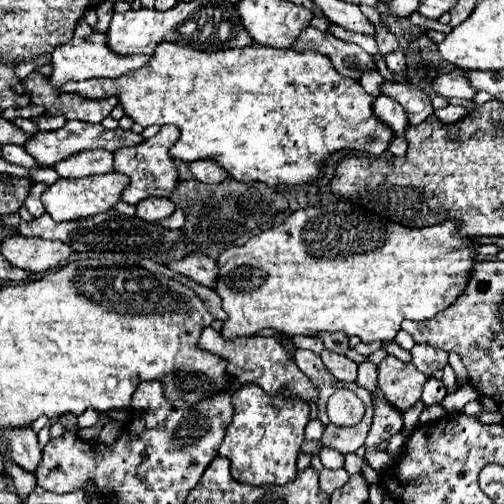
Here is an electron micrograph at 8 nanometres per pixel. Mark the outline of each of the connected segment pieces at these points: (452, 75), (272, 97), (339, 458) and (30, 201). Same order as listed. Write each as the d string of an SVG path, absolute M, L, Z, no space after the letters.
M455 68L453 72L445 72L445 74L439 74L437 78L433 78L431 88L433 88L433 94L443 96L443 98L471 100L473 94L475 94L475 90L465 80L463 70L459 70L459 68Z
M171 42L157 44L147 66L125 74L119 80L83 80L67 82L59 88L61 92L75 92L83 98L109 98L119 96L119 104L125 110L125 116L143 128L151 124L175 124L161 126L161 130L137 144L135 148L123 148L113 152L115 170L129 176L129 186L123 190L121 200L127 204L137 204L149 196L169 196L177 184L175 162L195 162L213 158L223 166L235 180L249 182L259 180L269 186L277 184L303 184L319 176L321 164L337 150L361 150L373 156L379 156L387 150L393 130L387 128L373 116L369 96L359 82L339 76L331 60L319 52L295 52L295 50L277 50L263 46L247 46L237 50L217 50L205 52L175 46Z
M321 448L321 452L319 452L319 456L321 456L321 462L323 462L323 466L325 468L341 468L343 466L343 454L341 452L335 452L333 448Z
M39 182L32 185L29 196L25 200L25 208L29 210L31 216L41 216L45 214L45 208L43 208L43 202L41 202L41 194L46 190L47 185L45 183Z

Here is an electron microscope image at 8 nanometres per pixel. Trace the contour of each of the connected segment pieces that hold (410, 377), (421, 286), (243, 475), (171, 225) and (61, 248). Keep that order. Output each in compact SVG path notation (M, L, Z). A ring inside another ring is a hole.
M387 356L377 366L377 370L379 390L393 406L399 406L399 410L407 410L417 400L421 400L421 390L427 376L423 376L413 364L405 364L395 356Z
M339 200L335 204L329 204L327 208L307 208L307 210L297 210L289 218L285 218L283 224L263 230L261 234L253 236L247 244L243 246L231 246L223 250L217 258L219 274L213 290L221 296L223 310L227 314L227 320L223 322L221 336L225 340L237 338L237 336L249 336L257 334L263 328L277 328L279 332L287 336L315 336L319 332L347 332L347 336L359 336L361 342L379 342L379 340L393 340L395 334L399 332L399 326L403 320L429 320L437 312L445 310L449 304L455 302L455 298L463 292L469 274L471 274L471 264L473 264L473 248L479 248L477 244L471 244L469 238L463 238L457 234L457 226L453 220L447 220L437 226L427 226L427 228L405 228L399 224L393 224L389 220L381 220L373 214L365 214L359 208L353 208L349 202Z
M243 384L233 394L233 420L227 426L227 434L223 444L219 446L219 454L231 460L231 474L239 482L247 484L287 484L297 476L297 454L303 444L303 430L309 422L309 404L303 404L303 400L291 400L291 396L285 396L279 392L279 396L267 396L263 388L257 384Z
M177 208L177 210L171 214L171 218L165 218L165 220L161 220L161 222L157 222L157 224L163 226L163 228L167 228L167 230L179 230L179 228L183 226L183 222L185 222L183 210Z
M13 234L7 236L7 240L3 240L1 254L11 266L31 272L45 272L49 268L55 268L61 260L65 260L71 254L71 248L63 242Z

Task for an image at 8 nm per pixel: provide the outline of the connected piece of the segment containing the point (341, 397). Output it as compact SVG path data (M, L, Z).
M347 388L337 390L327 404L329 420L337 426L353 426L363 418L363 412L365 412L363 402Z

